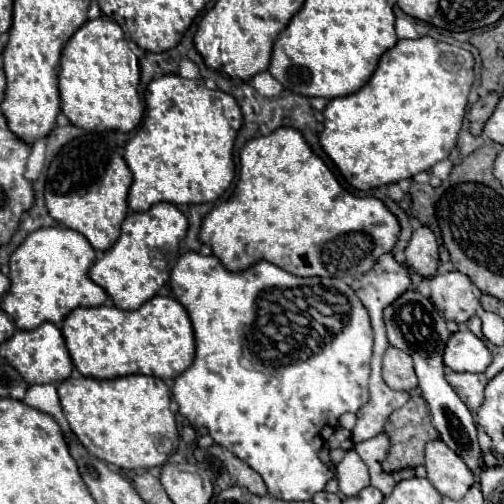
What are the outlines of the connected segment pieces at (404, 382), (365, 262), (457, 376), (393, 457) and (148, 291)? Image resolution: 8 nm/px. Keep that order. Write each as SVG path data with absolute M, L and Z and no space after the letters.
M390 347L384 355L382 377L390 389L398 391L412 391L418 387L418 379L414 373L412 357L396 347Z
M278 127L270 135L254 137L242 147L242 151L240 151L240 179L238 179L230 199L226 199L218 207L214 207L206 215L206 219L202 223L202 229L200 229L200 241L204 245L212 247L214 255L222 261L222 265L228 271L244 271L244 269L252 267L258 261L268 261L268 263L272 263L272 265L276 265L276 267L280 267L280 269L284 269L292 275L298 275L298 277L336 277L336 279L344 279L344 281L352 281L352 279L364 275L366 271L370 271L370 267L374 267L374 263L378 261L380 255L392 253L398 237L400 237L400 223L398 223L396 215L376 197L358 197L358 195L346 191L340 185L340 181L336 179L336 175L330 171L330 167L318 155L314 155L314 151L310 149L310 145L302 137L302 133L294 127Z
M446 373L446 381L452 385L456 395L466 403L470 411L476 411L484 401L484 383L476 373Z
M412 395L404 407L394 411L390 419L386 421L384 431L390 435L392 447L384 461L386 471L398 471L404 467L418 467L424 463L424 445L432 439L436 439L436 429L430 423L430 413L426 407L426 401L420 395Z
M156 203L144 213L130 213L122 223L120 239L90 269L90 279L98 283L120 309L138 309L152 299L168 281L178 259L178 245L188 229L188 219L172 203Z

